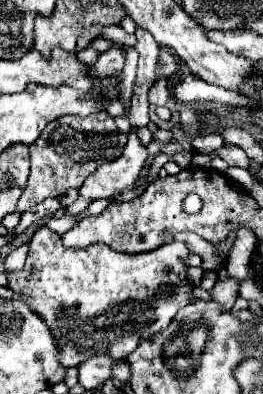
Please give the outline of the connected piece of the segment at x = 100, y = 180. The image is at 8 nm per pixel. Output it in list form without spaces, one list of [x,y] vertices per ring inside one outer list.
[[[136,126],[128,132],[128,144],[122,156],[116,162],[106,162],[88,176],[88,180],[80,188],[80,196],[84,198],[112,198],[128,188],[136,188],[146,168],[148,150],[136,136]]]

